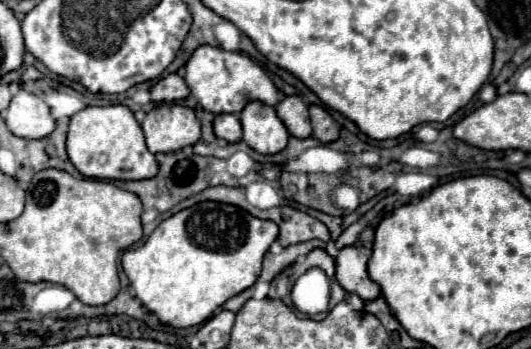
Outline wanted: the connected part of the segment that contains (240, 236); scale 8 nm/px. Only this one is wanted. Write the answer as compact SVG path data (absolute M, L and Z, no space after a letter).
M205 201L161 221L141 247L127 249L123 253L121 263L137 297L151 313L161 319L161 323L173 327L191 327L207 321L227 299L245 291L257 281L263 255L277 239L277 233L279 229L273 221L257 219L235 205Z

